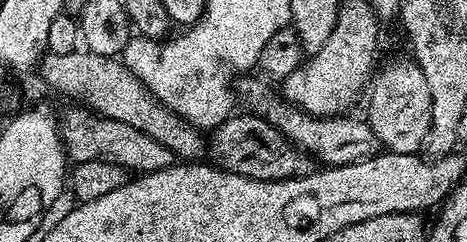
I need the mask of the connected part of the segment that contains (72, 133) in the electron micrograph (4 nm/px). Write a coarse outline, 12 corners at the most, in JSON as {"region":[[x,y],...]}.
{"region":[[72,108],[66,154],[137,175],[173,165],[166,144],[87,108]]}

